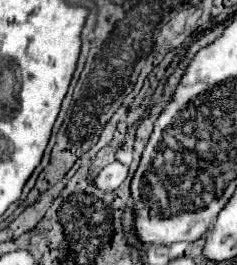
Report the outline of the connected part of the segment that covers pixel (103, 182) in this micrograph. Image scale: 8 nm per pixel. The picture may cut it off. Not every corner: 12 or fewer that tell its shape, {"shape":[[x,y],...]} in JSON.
{"shape":[[119,161],[97,175],[95,185],[113,191],[127,179],[129,167]]}

